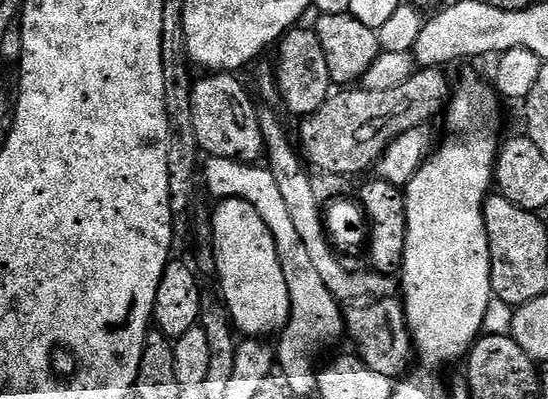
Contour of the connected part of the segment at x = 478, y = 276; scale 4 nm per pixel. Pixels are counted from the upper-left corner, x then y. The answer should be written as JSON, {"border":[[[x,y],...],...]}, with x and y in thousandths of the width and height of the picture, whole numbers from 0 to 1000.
{"border":[[[856,188],[841,211],[825,221],[823,246],[816,261],[816,286],[819,283],[819,328],[827,341],[792,376],[777,398],[776,411],[757,434],[757,444],[737,471],[739,511],[743,514],[743,614],[739,617],[739,667],[728,689],[728,719],[739,727],[735,767],[739,774],[739,799],[746,810],[750,847],[757,867],[757,890],[776,920],[805,920],[810,910],[827,910],[832,900],[847,902],[856,887],[858,870],[870,857],[880,837],[881,792],[889,784],[889,764],[900,752],[901,734],[896,724],[896,624],[889,604],[889,564],[885,561],[885,504],[896,486],[896,471],[903,459],[903,421],[907,416],[907,381],[911,376],[911,346],[900,316],[907,308],[907,258],[909,241],[901,221],[891,206]]]}

